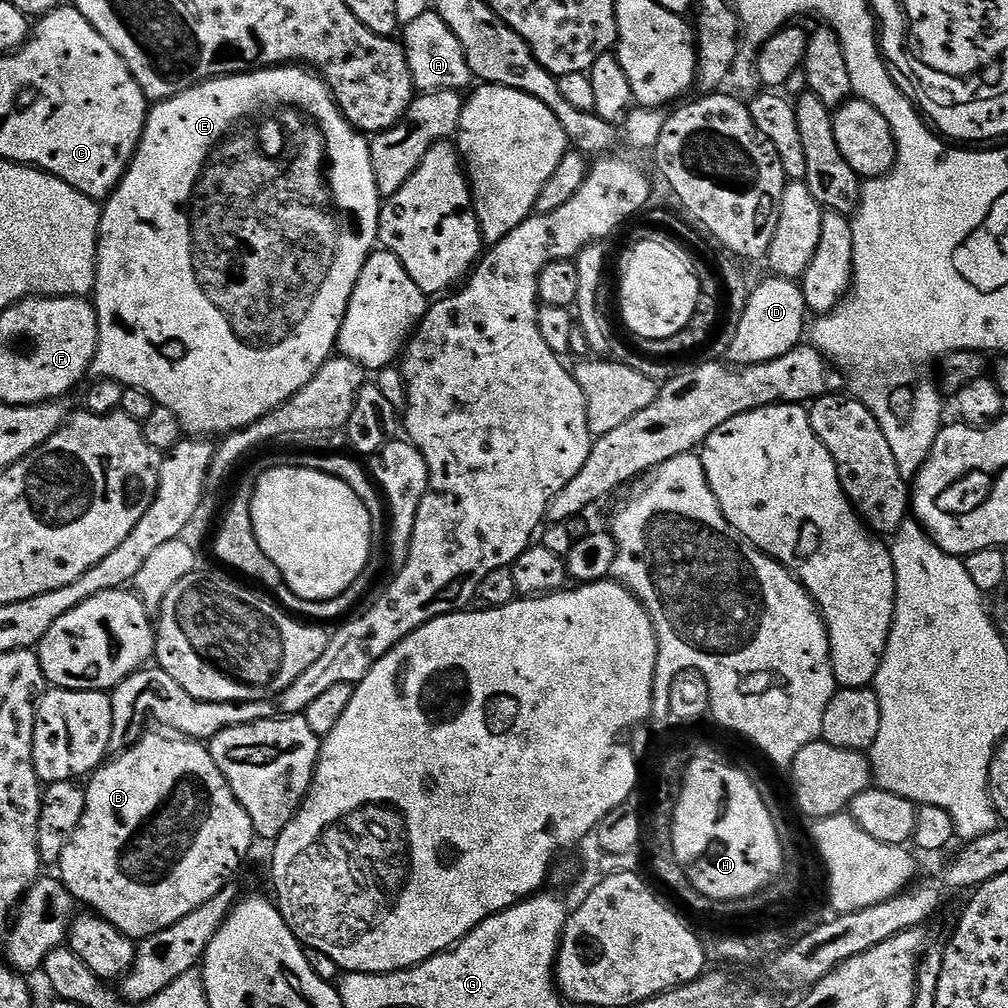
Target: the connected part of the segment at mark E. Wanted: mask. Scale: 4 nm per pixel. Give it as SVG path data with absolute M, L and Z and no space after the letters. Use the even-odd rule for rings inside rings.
M277 66L262 68L259 72L243 72L240 76L220 76L216 80L208 80L205 84L199 84L197 88L186 90L174 98L153 103L140 144L136 148L134 158L130 162L122 182L102 204L100 241L96 243L96 286L94 289L94 297L96 296L94 307L98 318L98 346L96 347L96 357L92 359L91 375L102 380L116 380L125 388L146 390L146 394L153 396L159 407L178 414L180 427L185 433L195 434L200 438L213 438L212 436L220 438L225 434L238 432L241 428L248 428L251 424L258 423L263 416L270 414L290 398L294 398L294 394L298 394L298 390L302 390L302 386L306 386L306 382L310 382L318 374L321 366L333 355L340 327L346 318L350 298L354 294L354 286L358 282L358 274L362 274L362 266L366 266L366 262L378 248L381 207L382 197L378 190L378 182L374 178L370 144L365 133L358 132L355 126L344 117L336 105L336 100L332 97L332 92L329 91L328 85L315 71L309 70L307 67Z

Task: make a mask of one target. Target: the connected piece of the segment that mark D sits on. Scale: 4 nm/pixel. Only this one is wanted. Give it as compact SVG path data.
M767 278L760 285L753 287L748 293L746 310L738 322L738 330L734 334L734 342L728 347L727 363L732 366L747 366L749 364L761 364L770 362L774 358L782 358L790 350L794 350L806 336L806 320L809 315L808 308L804 305L804 289L797 281L781 280L779 278Z

